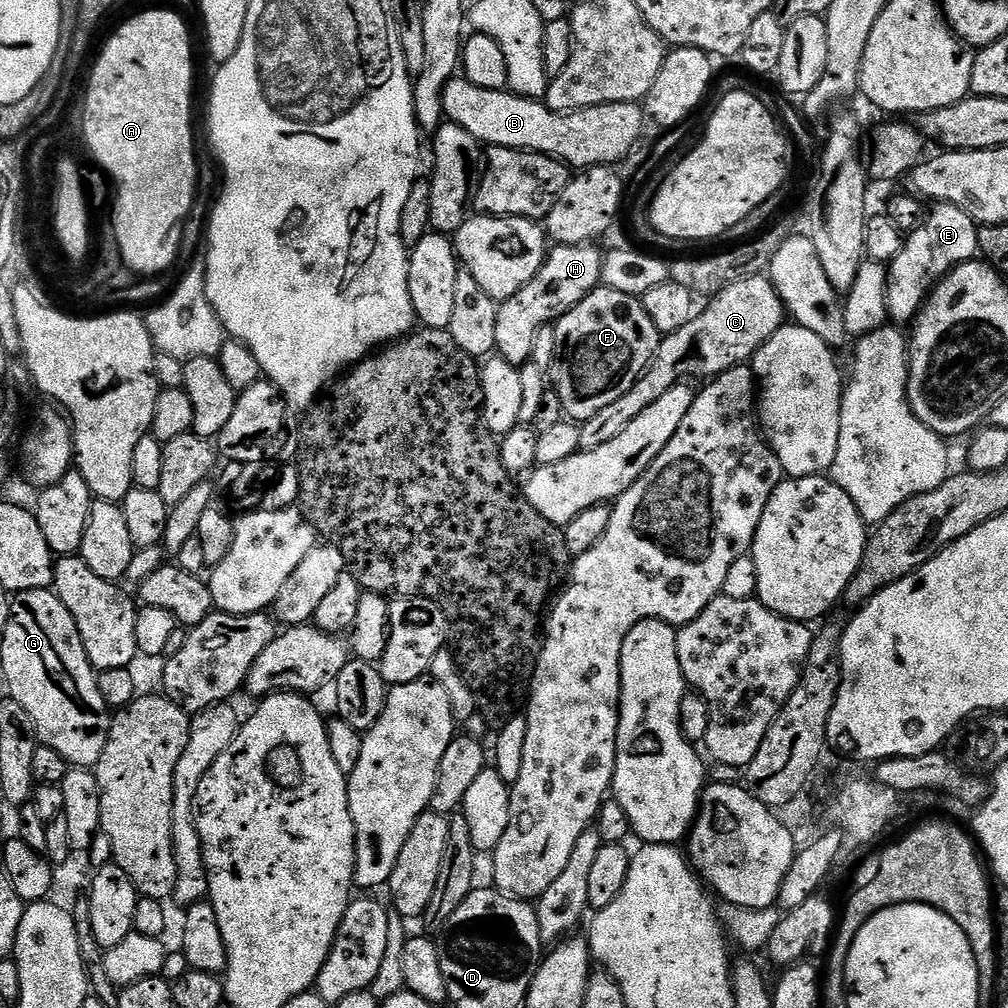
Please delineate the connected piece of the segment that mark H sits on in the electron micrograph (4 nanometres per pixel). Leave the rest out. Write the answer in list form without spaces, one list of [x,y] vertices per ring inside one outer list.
[[[558,244],[547,253],[544,265],[509,300],[497,307],[498,330],[494,334],[496,352],[506,362],[517,366],[531,361],[534,338],[540,328],[549,327],[564,316],[571,308],[578,306],[594,289],[601,287],[601,276],[605,253],[590,244]]]

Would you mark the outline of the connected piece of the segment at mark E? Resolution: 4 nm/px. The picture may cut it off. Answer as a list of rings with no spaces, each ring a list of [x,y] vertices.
[[[936,204],[927,213],[923,224],[907,233],[904,248],[887,265],[887,319],[896,326],[911,325],[933,288],[959,264],[977,259],[979,252],[980,228],[970,214],[953,204]]]

